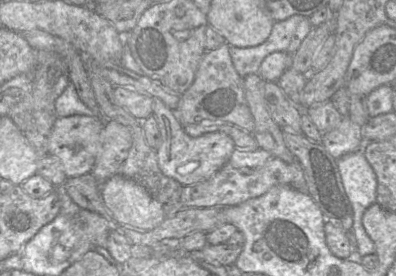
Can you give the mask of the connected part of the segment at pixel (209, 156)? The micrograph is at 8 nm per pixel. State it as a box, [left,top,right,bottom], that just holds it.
[153,99,236,187]

